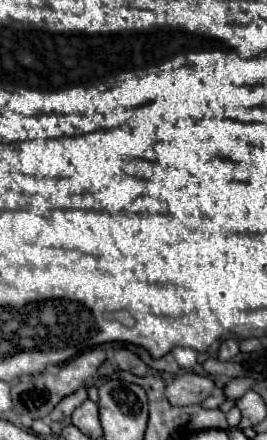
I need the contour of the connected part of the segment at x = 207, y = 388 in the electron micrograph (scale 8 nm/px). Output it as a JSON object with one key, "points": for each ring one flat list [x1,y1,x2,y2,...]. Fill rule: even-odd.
{"points":[[182,373,166,385,164,395,172,405,184,407,184,405,202,403,204,399,212,395,212,389,214,389,212,379,196,375,196,373]]}

